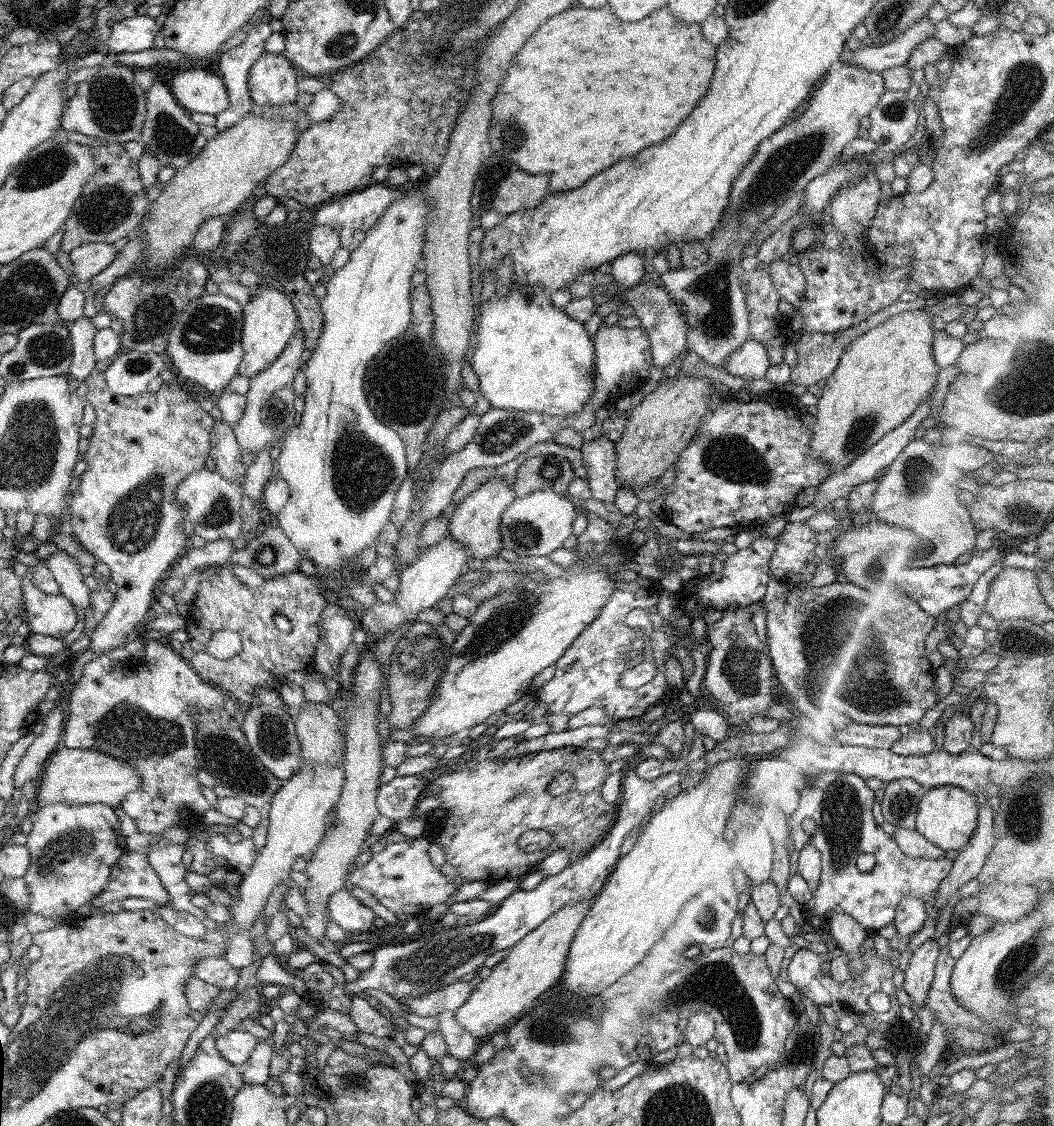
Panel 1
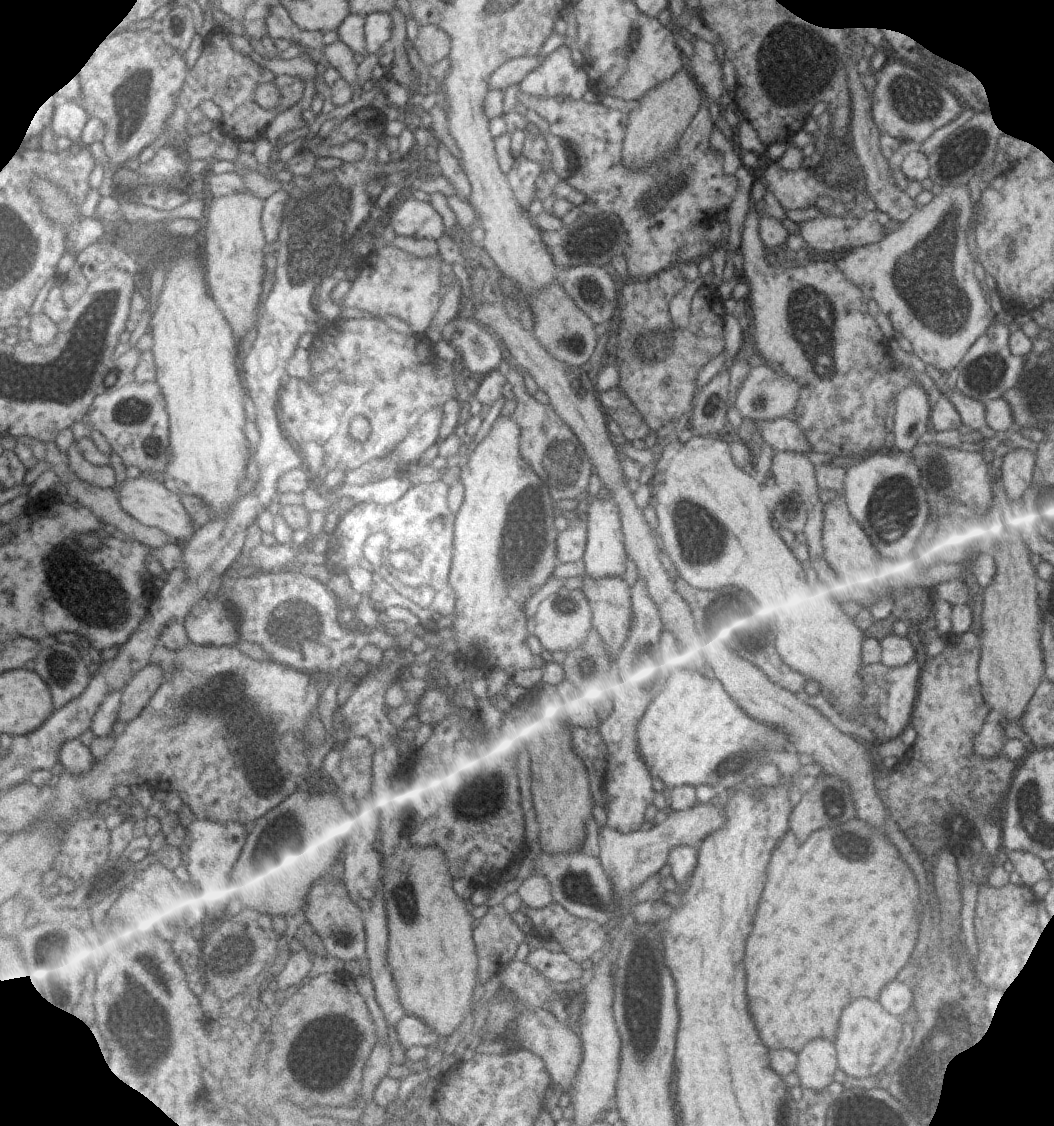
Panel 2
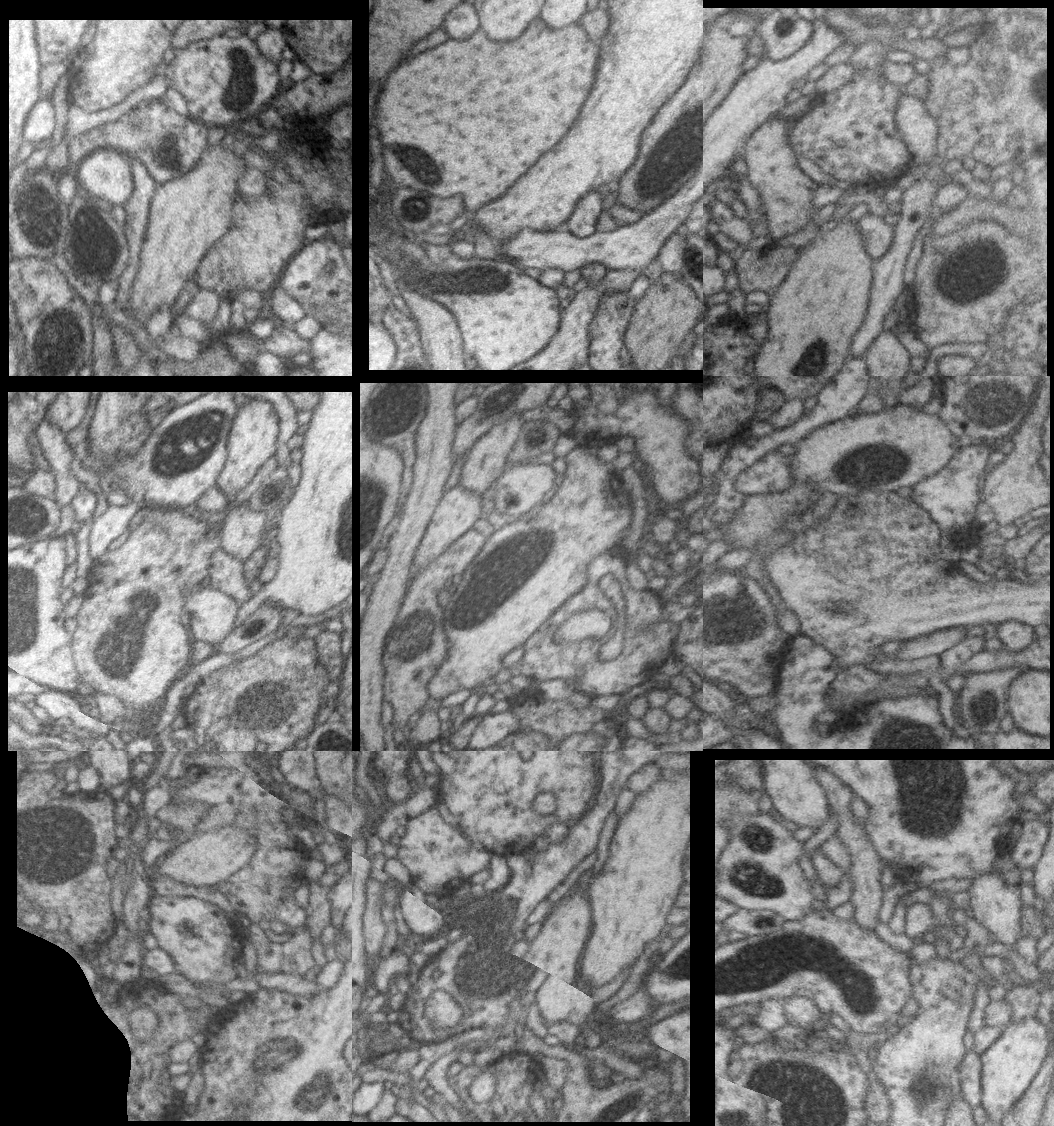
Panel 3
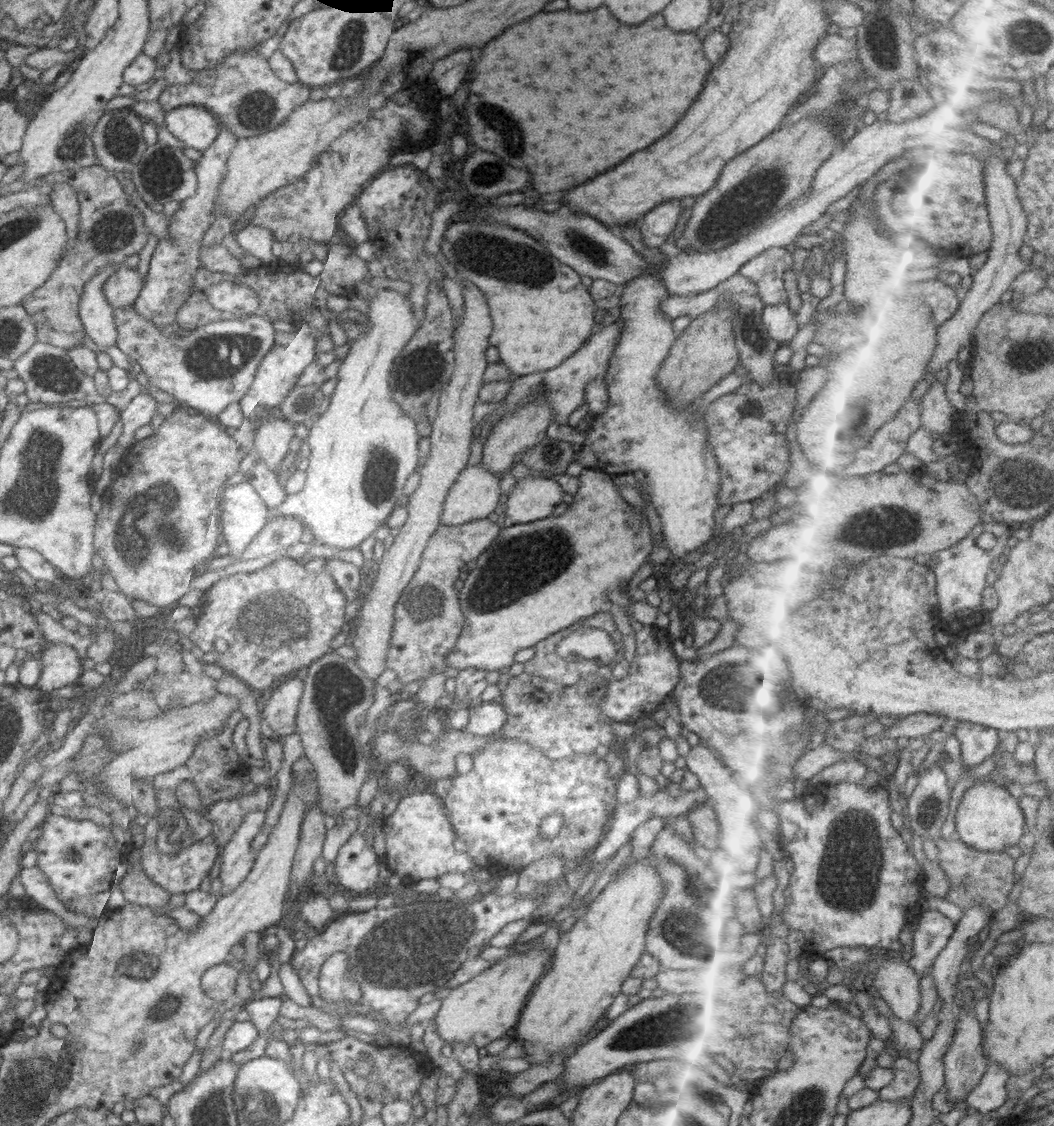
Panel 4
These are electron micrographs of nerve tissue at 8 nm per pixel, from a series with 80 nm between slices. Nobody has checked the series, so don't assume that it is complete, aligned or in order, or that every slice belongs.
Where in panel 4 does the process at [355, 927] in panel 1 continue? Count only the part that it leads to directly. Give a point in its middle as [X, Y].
[356, 866]

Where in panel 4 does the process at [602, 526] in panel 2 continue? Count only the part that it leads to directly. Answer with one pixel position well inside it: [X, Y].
[476, 493]

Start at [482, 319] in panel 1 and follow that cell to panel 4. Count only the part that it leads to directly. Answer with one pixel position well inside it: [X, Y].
[541, 314]

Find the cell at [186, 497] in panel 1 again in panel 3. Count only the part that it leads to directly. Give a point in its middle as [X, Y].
[215, 615]

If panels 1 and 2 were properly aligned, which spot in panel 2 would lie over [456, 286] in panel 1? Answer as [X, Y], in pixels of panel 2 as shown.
[781, 720]

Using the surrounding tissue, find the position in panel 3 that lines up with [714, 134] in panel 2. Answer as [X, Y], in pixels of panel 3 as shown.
[153, 832]

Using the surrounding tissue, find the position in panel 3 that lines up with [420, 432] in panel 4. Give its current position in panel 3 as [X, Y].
[402, 466]

